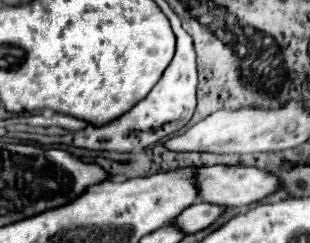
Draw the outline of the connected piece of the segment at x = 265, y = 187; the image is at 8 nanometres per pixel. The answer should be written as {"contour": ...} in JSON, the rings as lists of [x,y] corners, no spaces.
{"contour":[[[211,165],[211,167],[195,167],[195,185],[199,197],[205,203],[219,207],[241,207],[255,203],[277,189],[277,177],[257,167],[227,167],[227,165]]]}

